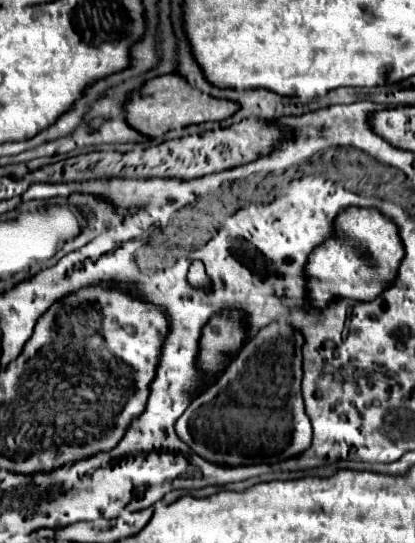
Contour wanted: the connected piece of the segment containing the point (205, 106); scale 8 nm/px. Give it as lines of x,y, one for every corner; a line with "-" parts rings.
171,73
171,75
161,75
161,77
147,81
141,91
131,95
131,101
127,103
127,123
135,127
137,131
145,133
147,137
159,137
159,135
165,135
169,129
187,127
191,123
225,121
239,107
241,105
237,101
217,99
213,95
207,95
195,89
183,75

